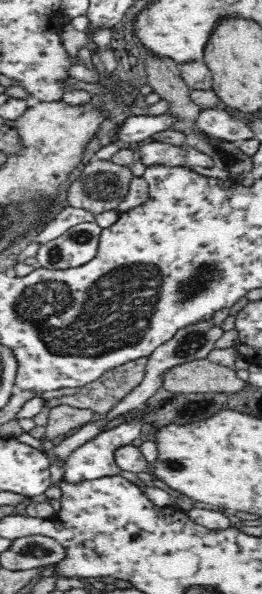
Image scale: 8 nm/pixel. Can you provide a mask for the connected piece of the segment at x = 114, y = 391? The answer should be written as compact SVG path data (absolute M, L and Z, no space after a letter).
M138 358L111 367L100 378L76 388L72 395L62 395L45 401L43 411L58 405L68 405L78 409L91 409L97 418L105 417L115 405L132 391L142 380L147 358Z

